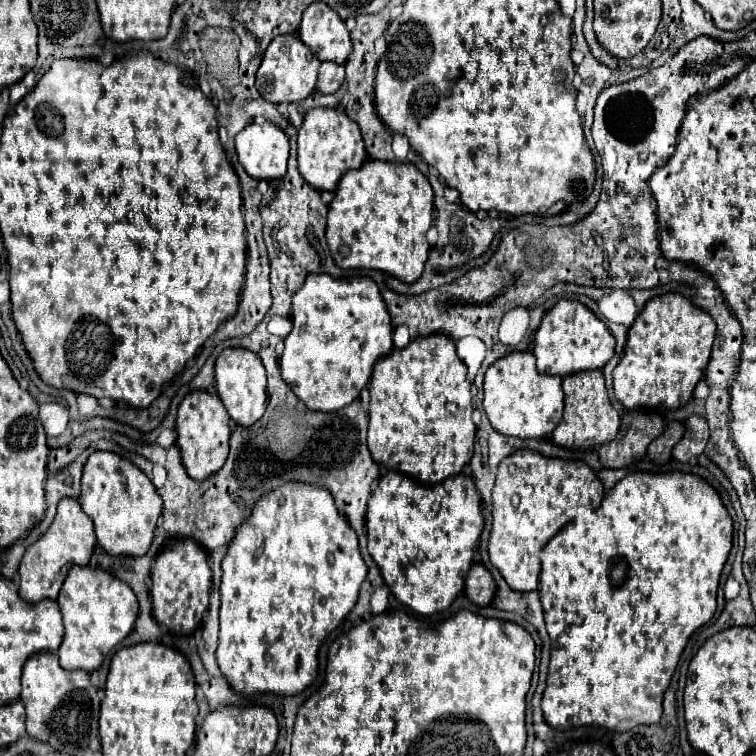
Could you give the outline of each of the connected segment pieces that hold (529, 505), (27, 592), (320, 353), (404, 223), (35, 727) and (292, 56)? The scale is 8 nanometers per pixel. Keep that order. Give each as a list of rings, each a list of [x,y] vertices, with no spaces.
[[[521,449],[505,457],[499,463],[497,481],[493,487],[493,529],[489,539],[489,557],[491,563],[501,571],[507,585],[515,591],[537,589],[537,581],[541,573],[541,561],[539,561],[541,549],[567,523],[573,523],[573,539],[579,539],[581,533],[587,533],[585,529],[593,527],[593,523],[599,523],[597,509],[605,499],[603,495],[605,495],[605,487],[601,479],[593,473],[593,469],[585,461],[545,457],[539,451],[529,451],[529,449]]]
[[[61,499],[51,527],[33,545],[27,547],[27,551],[21,559],[19,595],[29,603],[37,603],[41,599],[57,599],[57,593],[67,575],[61,571],[71,565],[87,565],[89,563],[91,553],[95,549],[95,541],[97,541],[93,531],[95,529],[93,529],[91,517],[79,507],[77,499]]]
[[[309,273],[305,277],[303,287],[299,287],[299,291],[295,291],[293,295],[291,321],[293,329],[285,337],[285,351],[279,359],[279,367],[283,381],[311,411],[339,411],[347,407],[351,401],[359,397],[361,389],[369,383],[375,361],[393,351],[391,315],[387,311],[377,283],[369,277],[337,279],[325,273]]]
[[[367,159],[363,167],[347,171],[341,179],[339,187],[333,193],[333,201],[329,203],[327,215],[327,243],[331,249],[331,257],[339,267],[365,267],[379,269],[389,275],[395,275],[403,283],[413,283],[421,277],[423,265],[427,261],[429,243],[425,239],[427,229],[431,227],[431,211],[433,211],[433,189],[427,177],[413,163],[399,161],[375,161]]]
[[[39,651],[25,661],[21,685],[19,699],[27,709],[27,735],[69,755],[89,747],[97,737],[101,701],[87,671],[63,671],[57,653]]]
[[[297,33],[291,35],[279,35],[271,41],[267,47],[261,67],[257,71],[257,89],[259,93],[271,101],[271,103],[295,103],[303,101],[315,91],[315,81],[317,81],[317,69],[321,61],[315,59],[311,49],[299,39]]]

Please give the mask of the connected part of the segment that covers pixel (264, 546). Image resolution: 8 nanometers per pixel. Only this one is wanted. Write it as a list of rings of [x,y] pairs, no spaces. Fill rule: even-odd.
[[[289,481],[263,495],[247,523],[239,525],[223,559],[219,647],[217,663],[229,685],[245,695],[301,693],[317,675],[317,651],[321,641],[353,609],[367,565],[359,553],[353,527],[339,515],[331,493],[325,487]]]

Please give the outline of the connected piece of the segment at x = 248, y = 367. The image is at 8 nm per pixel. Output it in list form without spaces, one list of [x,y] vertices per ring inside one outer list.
[[[223,349],[215,361],[215,389],[221,397],[229,417],[243,427],[251,427],[267,407],[267,379],[265,379],[265,365],[263,361],[247,349]]]

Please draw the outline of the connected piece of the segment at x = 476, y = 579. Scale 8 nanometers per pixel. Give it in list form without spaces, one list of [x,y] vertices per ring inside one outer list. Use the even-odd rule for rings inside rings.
[[[475,563],[467,575],[465,581],[465,595],[475,603],[475,605],[489,605],[495,595],[495,581],[491,573],[481,565]]]

